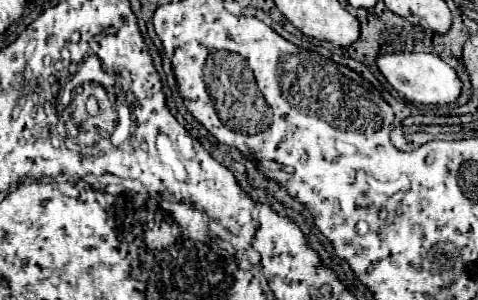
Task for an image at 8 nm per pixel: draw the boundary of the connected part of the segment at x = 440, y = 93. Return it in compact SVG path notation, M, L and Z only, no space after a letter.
M380 53L376 55L376 65L386 81L408 101L428 103L428 105L446 105L452 103L462 89L462 83L456 71L446 65L438 55L432 53Z

